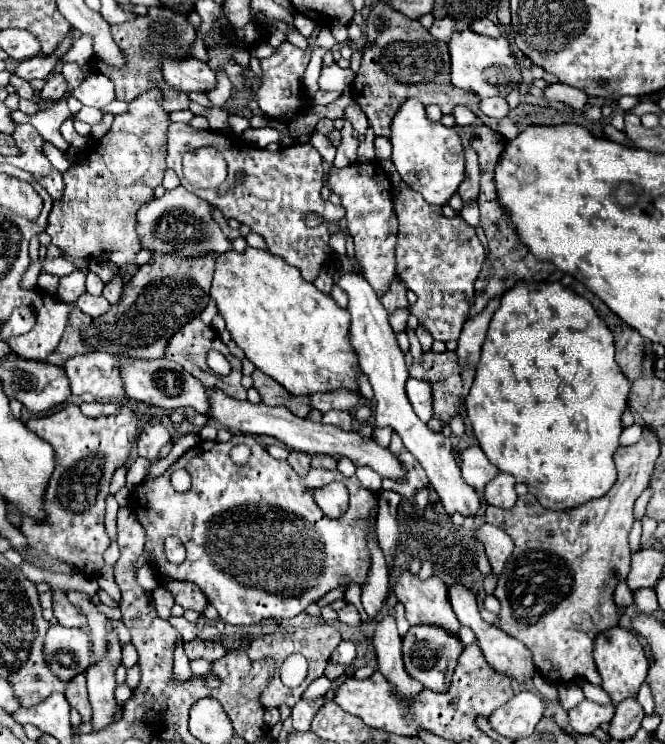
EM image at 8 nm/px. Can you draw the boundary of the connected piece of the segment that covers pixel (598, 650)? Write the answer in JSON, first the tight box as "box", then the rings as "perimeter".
{"box":[594,626,648,704],"perimeter":[[[620,626],[608,628],[596,638],[594,664],[598,668],[598,674],[602,676],[604,692],[612,698],[614,704],[636,696],[644,678],[646,678],[646,672],[648,672],[648,658],[646,658],[644,646],[636,638],[636,634],[632,634],[632,630],[624,630]]]}

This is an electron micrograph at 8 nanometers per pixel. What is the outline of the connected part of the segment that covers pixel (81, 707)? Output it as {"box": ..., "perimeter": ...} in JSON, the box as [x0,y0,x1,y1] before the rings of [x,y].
{"box":[66,674,92,722],"perimeter":[[[80,674],[80,676],[72,678],[72,682],[68,682],[68,686],[66,686],[66,698],[68,698],[70,706],[80,712],[82,722],[90,722],[92,720],[92,708],[90,708],[90,702],[88,702],[86,676],[84,674]]]}

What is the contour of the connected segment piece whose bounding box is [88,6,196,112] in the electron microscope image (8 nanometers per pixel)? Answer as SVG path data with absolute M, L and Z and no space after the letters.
M152 6L148 8L148 12L144 16L136 16L134 20L128 20L124 24L116 24L110 26L112 38L116 40L116 44L120 46L126 62L124 66L112 66L102 62L100 58L92 56L92 60L88 62L88 68L92 72L104 74L106 78L110 78L116 86L116 100L122 102L132 102L134 98L138 98L142 92L148 92L152 86L162 90L162 104L166 112L174 112L174 110L188 110L190 98L186 92L174 90L170 88L164 78L162 78L162 64L160 64L160 56L172 56L172 58L190 58L190 46L196 40L196 26L192 26L188 22L188 16L172 10L172 8L164 8L164 6Z

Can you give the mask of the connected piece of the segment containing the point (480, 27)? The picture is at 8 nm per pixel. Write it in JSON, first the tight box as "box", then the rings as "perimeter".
{"box":[472,18,502,38],"perimeter":[[[488,18],[476,20],[476,22],[472,24],[472,30],[478,32],[478,34],[484,34],[484,36],[492,36],[492,38],[496,38],[496,36],[502,34],[502,32],[500,32],[500,26],[494,24],[494,22],[490,22]]]}

